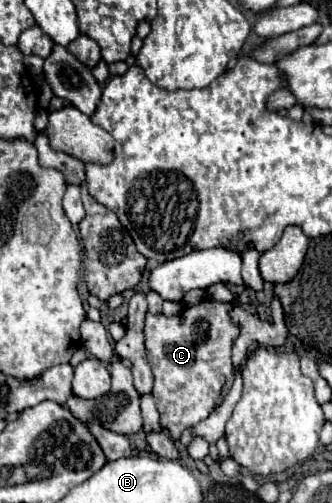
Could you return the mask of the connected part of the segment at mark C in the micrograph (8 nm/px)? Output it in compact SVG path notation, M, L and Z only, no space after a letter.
M204 299L172 317L146 313L144 345L148 365L154 373L152 397L160 413L160 425L172 439L180 439L184 429L194 427L214 411L222 385L230 377L230 349L238 337L230 309L232 303Z

